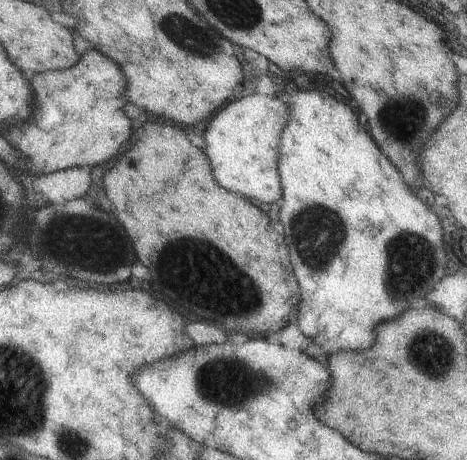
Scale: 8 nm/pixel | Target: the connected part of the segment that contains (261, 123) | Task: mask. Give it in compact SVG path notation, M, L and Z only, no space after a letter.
M261 94L231 100L205 122L203 154L211 166L215 182L257 202L276 202L281 198L281 184L277 174L277 144L279 134L287 122L287 103L282 98Z

